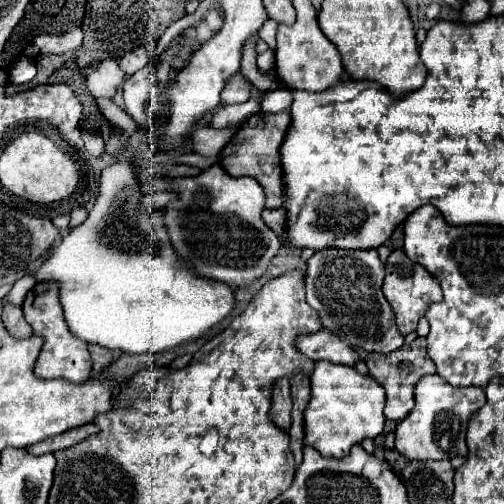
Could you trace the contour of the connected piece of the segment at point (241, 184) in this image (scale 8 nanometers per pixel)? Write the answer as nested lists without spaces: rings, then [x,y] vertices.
[[[214,165],[206,171],[202,171],[196,177],[178,177],[170,185],[180,197],[172,203],[168,203],[166,209],[166,225],[170,231],[170,241],[176,245],[176,251],[182,257],[188,257],[194,265],[196,271],[202,273],[204,277],[212,277],[218,281],[224,281],[232,287],[246,287],[260,279],[266,273],[268,263],[276,257],[280,251],[282,243],[276,237],[276,233],[264,223],[262,219],[262,209],[266,203],[266,195],[262,185],[254,177],[230,177],[224,173],[220,165]]]

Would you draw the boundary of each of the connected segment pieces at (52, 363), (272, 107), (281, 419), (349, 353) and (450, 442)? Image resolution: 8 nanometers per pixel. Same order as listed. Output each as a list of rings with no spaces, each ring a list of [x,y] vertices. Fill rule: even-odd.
[[[38,283],[26,295],[22,311],[24,311],[24,319],[34,329],[34,333],[44,339],[42,351],[34,363],[36,377],[40,377],[40,379],[66,379],[70,383],[86,383],[90,373],[92,373],[92,357],[88,351],[88,343],[76,341],[74,337],[68,335],[68,327],[64,325],[64,319],[62,319],[60,301],[56,297],[56,285]]]
[[[272,91],[264,95],[262,111],[280,113],[284,109],[290,109],[290,105],[292,105],[292,91]]]
[[[280,379],[280,381],[274,385],[274,397],[272,397],[270,417],[272,417],[272,421],[274,421],[280,429],[284,429],[284,431],[288,431],[288,429],[290,429],[290,423],[292,423],[290,411],[292,411],[290,381],[288,381],[288,379]]]
[[[328,329],[298,337],[296,347],[312,361],[332,361],[348,367],[354,367],[356,363],[362,361],[360,355],[350,345],[340,341],[334,333],[328,333]]]
[[[438,373],[426,375],[414,389],[416,405],[412,413],[396,427],[396,451],[408,461],[444,461],[468,457],[466,431],[472,413],[476,413],[486,397],[480,387],[452,387]]]

